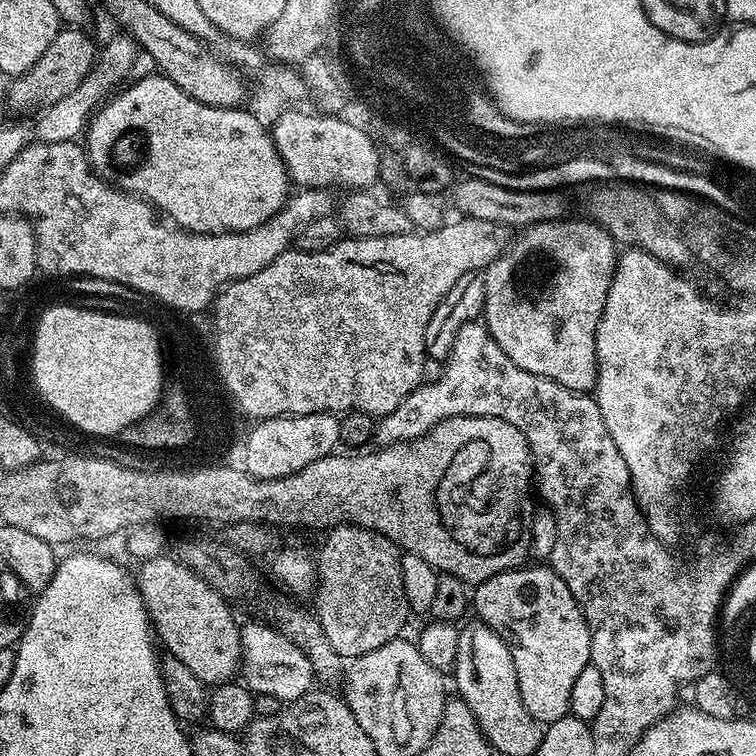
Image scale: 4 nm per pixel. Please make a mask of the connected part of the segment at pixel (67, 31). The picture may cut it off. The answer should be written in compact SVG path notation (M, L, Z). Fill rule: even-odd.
M61 27L54 42L46 46L46 54L42 54L42 58L34 62L32 69L20 76L11 77L6 99L14 111L39 113L50 107L52 103L58 102L60 98L73 93L79 85L85 82L95 66L98 46L82 31L84 30L79 27Z

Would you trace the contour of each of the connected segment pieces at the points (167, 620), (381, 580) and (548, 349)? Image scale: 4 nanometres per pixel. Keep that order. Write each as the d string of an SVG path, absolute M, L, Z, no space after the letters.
M159 554L150 557L139 567L140 572L135 573L136 584L140 587L148 616L152 619L153 633L163 651L178 658L178 662L182 662L182 666L189 668L193 674L198 674L198 678L206 686L229 683L240 671L241 625L236 624L236 616L232 613L233 605L214 586L207 584L195 570L181 563L175 555Z
M338 524L327 529L324 545L320 548L320 557L315 557L316 610L314 619L321 624L322 633L343 658L355 658L362 654L370 654L370 650L378 650L378 646L386 646L386 642L397 639L410 617L410 609L406 602L406 590L402 590L402 549L390 538L363 528L360 524Z
M565 218L563 220L547 220L541 224L529 224L517 235L520 237L517 240L515 237L504 249L504 253L489 268L483 269L484 311L482 313L482 323L494 338L494 342L498 342L498 346L502 346L502 351L517 366L522 366L522 370L530 370L530 374L538 374L542 378L550 378L554 382L566 386L566 390L588 394L596 387L596 331L598 330L598 322L602 318L606 294L610 290L610 282L616 273L618 245L612 239L612 235L601 224L596 223L591 218L583 219L571 220L571 218Z

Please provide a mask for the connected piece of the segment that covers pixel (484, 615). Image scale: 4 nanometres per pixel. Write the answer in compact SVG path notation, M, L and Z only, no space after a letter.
M517 566L475 585L475 615L506 642L518 674L522 706L542 726L569 715L570 689L590 663L590 630L570 586L550 566Z

